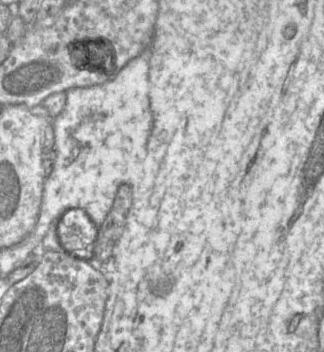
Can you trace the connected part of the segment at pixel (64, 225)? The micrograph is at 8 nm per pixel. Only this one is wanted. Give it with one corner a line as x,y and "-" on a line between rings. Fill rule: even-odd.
69,209
60,217
57,236
67,254
82,260
91,257
90,247
95,240
96,229
83,209

